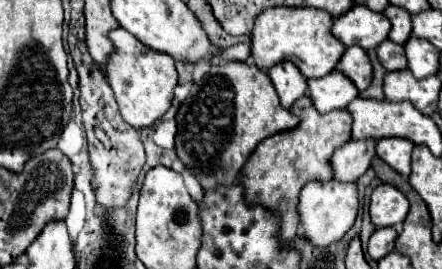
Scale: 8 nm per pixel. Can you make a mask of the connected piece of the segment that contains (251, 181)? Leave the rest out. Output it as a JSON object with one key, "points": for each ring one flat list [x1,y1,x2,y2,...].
{"points":[[307,96,297,100,289,112,293,116,299,116,299,126,295,130,277,134,275,138,271,136,263,140,241,168,241,186,247,204,261,206,269,212,279,214,281,220,277,236,283,242,283,248,287,248,297,234,299,222,295,216,295,204,299,202,301,188,311,180,331,180,329,160,333,152,349,140,351,134,351,116,347,116,345,110,335,110,327,116,319,116,319,112,311,108,311,100,307,100]]}

